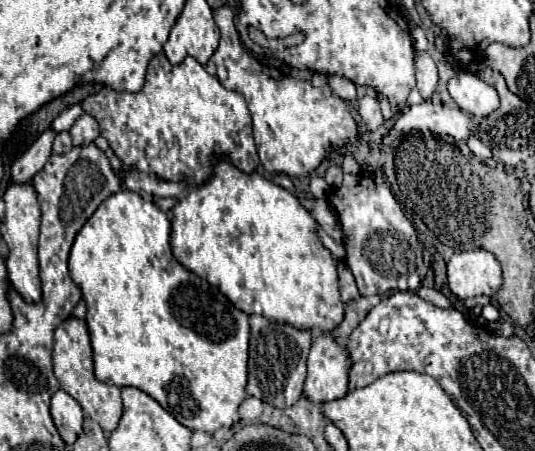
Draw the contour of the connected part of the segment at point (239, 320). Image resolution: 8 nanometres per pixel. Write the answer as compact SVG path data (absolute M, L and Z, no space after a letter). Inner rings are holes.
M123 189L105 199L77 233L69 275L77 283L87 303L87 329L93 347L95 377L117 387L137 387L151 395L179 423L191 431L215 433L239 421L237 409L245 399L249 315L213 289L207 281L187 271L169 247L171 221L139 193Z

